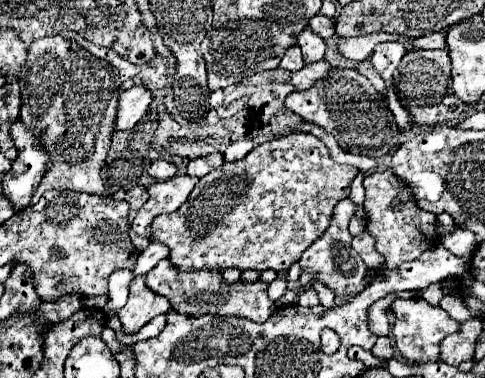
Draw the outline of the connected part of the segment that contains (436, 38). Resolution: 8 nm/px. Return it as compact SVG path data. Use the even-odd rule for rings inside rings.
M436 31L424 37L418 37L416 47L418 49L444 49L444 31Z

